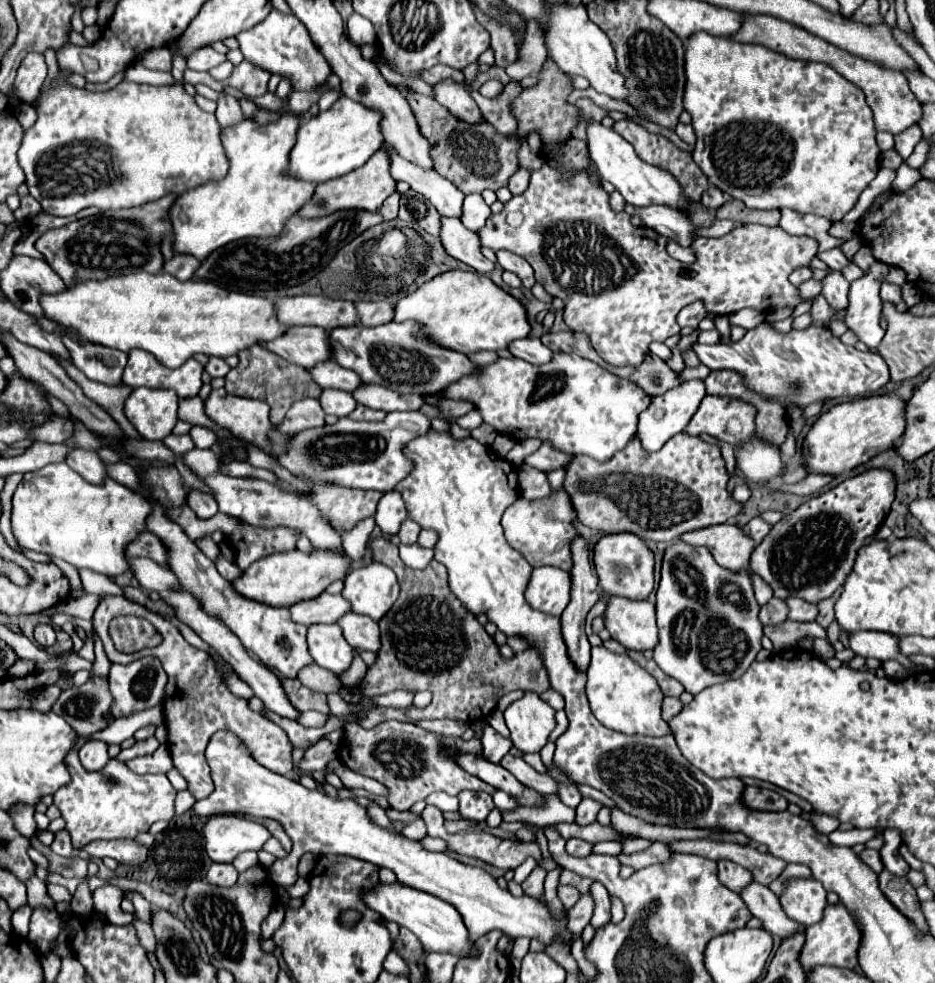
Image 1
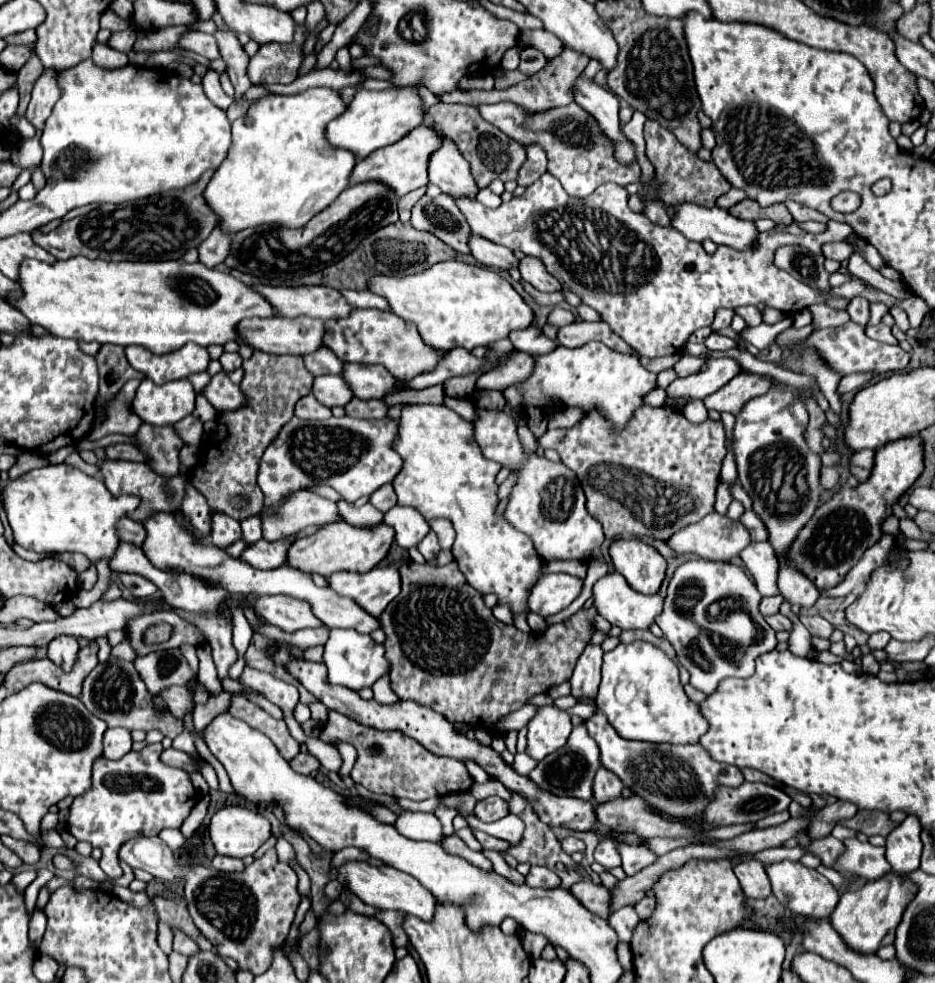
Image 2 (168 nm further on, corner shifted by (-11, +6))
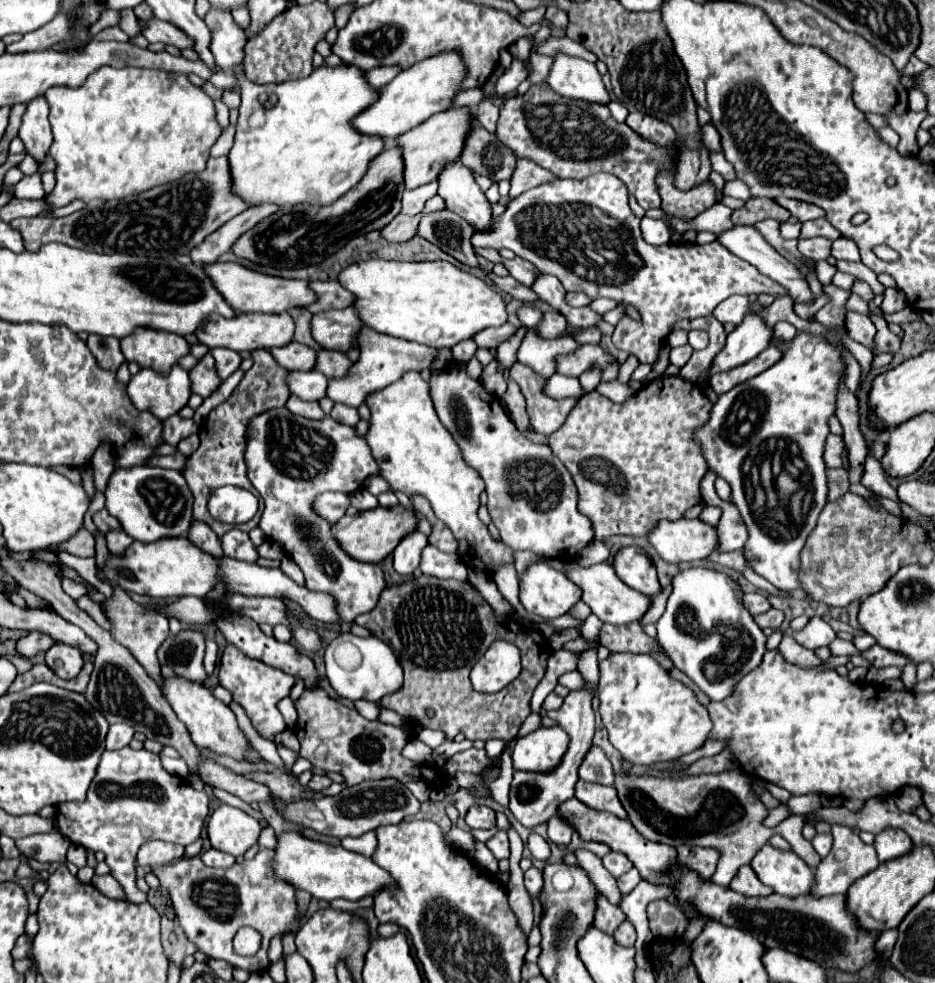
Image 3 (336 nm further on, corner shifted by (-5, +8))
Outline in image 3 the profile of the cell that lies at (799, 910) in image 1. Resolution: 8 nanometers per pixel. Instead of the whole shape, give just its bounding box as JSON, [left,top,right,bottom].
[750,845,814,897]

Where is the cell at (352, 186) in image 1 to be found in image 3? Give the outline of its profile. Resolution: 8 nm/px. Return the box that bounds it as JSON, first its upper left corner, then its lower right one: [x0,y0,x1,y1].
[398,107,474,189]

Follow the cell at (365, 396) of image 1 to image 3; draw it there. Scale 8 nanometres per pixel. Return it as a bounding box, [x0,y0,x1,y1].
[314,351,352,379]

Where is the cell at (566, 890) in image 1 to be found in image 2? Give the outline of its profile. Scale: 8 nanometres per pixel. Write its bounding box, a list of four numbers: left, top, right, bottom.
[570,881,608,917]

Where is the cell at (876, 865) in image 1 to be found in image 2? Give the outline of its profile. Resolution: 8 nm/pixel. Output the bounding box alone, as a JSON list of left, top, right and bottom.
[834,839,892,881]

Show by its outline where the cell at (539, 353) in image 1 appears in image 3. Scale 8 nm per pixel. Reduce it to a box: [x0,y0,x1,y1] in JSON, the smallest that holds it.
[472,323,516,349]

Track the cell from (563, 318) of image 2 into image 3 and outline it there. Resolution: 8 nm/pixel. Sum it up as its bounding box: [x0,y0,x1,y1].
[516,305,542,327]

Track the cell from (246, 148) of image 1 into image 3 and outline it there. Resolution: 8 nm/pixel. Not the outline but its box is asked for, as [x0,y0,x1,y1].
[230,65,386,205]

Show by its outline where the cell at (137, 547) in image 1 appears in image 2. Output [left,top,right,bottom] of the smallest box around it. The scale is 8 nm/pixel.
[118,517,146,547]

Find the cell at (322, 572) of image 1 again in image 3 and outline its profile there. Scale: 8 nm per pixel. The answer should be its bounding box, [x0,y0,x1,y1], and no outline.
[332,505,418,563]

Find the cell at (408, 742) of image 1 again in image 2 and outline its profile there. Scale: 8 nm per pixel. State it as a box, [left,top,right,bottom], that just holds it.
[322,711,474,801]

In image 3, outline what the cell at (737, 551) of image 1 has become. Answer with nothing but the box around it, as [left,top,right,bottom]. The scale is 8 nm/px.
[648,519,716,563]

